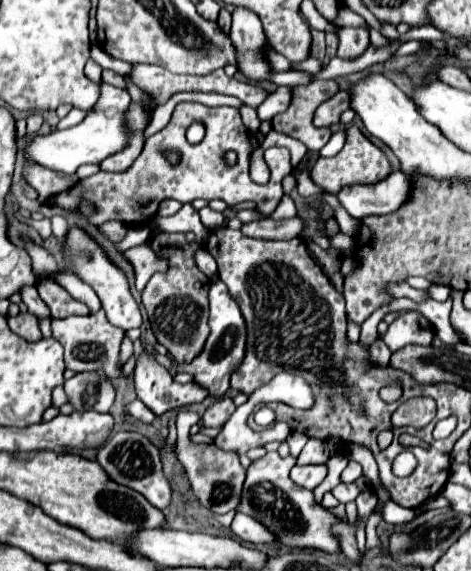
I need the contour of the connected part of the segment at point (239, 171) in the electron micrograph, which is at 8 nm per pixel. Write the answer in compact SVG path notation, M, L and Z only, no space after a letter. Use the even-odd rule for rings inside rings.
M180 102L174 108L170 124L146 140L144 150L138 156L138 160L132 164L132 168L128 168L126 172L120 172L120 174L98 172L86 180L80 180L74 188L56 196L56 204L64 206L64 208L76 208L78 196L92 200L98 206L98 212L94 216L90 216L90 222L94 222L94 224L104 224L106 220L120 220L126 224L148 222L148 218L152 218L156 214L158 204L166 198L174 198L184 204L192 202L196 198L202 198L206 202L224 200L228 206L252 202L254 210L262 218L268 218L280 204L280 198L284 196L282 180L284 180L284 176L288 176L292 172L290 154L288 154L288 149L283 147L272 147L265 150L264 159L272 172L272 178L268 184L260 186L260 184L252 182L252 178L248 174L248 160L254 150L256 150L256 146L252 146L250 134L246 130L246 126L242 124L240 112L236 108L230 108L230 106L210 108L210 106L198 104L198 102ZM194 122L200 122L206 128L206 136L200 144L186 142L186 130ZM224 150L238 152L238 162L234 166L224 164L224 160L222 160ZM168 152L178 152L180 162L172 164L166 156Z

